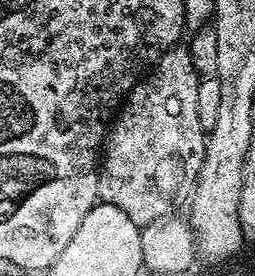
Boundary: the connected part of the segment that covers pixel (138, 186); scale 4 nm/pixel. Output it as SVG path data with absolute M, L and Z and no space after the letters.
M189 46L169 47L148 74L135 82L106 132L104 150L100 155L98 198L103 203L124 209L124 213L128 213L128 217L136 224L145 225L157 219L165 219L175 210L174 198L177 197L178 190L186 182L189 184L198 178L208 138L207 132L202 130L196 110L199 82Z

